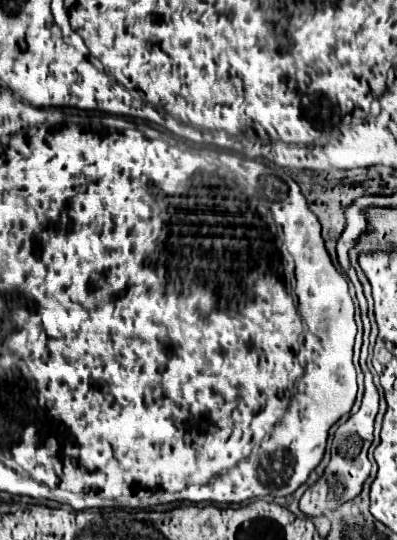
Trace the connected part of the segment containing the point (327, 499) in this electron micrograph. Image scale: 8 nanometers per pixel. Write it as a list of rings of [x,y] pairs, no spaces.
[[[366,384],[362,406],[358,412],[350,414],[350,418],[338,426],[332,442],[332,458],[316,484],[312,484],[300,498],[300,510],[302,514],[314,518],[314,516],[328,516],[332,510],[336,510],[340,504],[356,498],[362,492],[362,484],[370,474],[370,460],[368,460],[368,448],[372,444],[372,424],[378,412],[378,392],[374,384]]]

